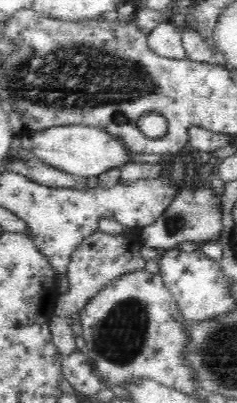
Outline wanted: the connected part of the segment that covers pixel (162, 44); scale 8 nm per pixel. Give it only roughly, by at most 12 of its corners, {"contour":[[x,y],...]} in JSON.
{"contour":[[166,21],[148,34],[163,58],[185,60],[182,29]]}

